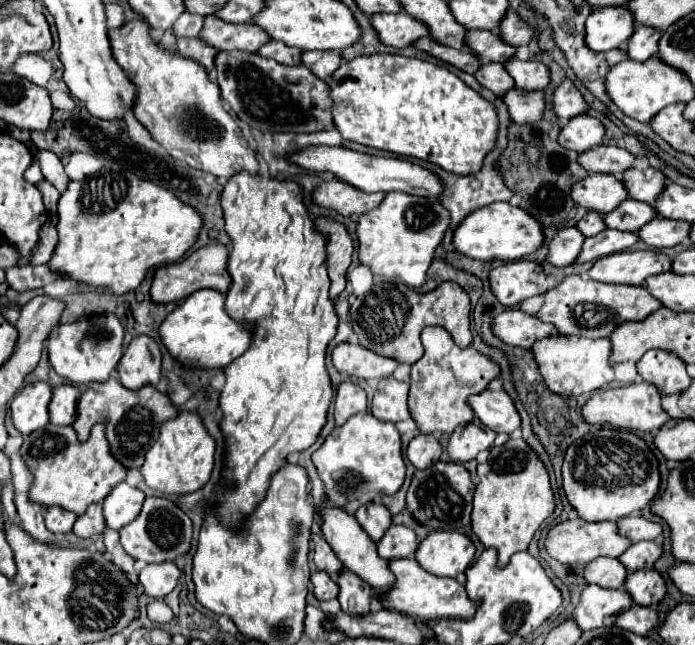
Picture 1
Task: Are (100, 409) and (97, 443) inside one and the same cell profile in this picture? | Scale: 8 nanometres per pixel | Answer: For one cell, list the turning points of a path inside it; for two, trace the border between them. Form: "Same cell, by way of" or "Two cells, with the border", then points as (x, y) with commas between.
Two cells, with the border (73, 426), (79, 439), (86, 441), (90, 437), (91, 429), (96, 424), (106, 423), (105, 435), (109, 440), (111, 453), (128, 470)

